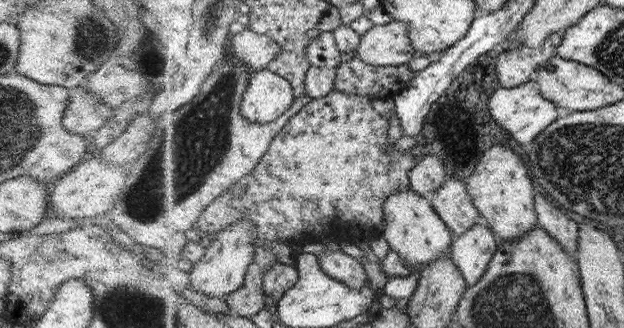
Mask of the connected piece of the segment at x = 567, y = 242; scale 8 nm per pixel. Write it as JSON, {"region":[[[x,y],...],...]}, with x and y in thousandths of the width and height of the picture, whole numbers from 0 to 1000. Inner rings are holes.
{"region":[[[859,588],[859,652],[864,652],[864,683],[877,710],[902,750],[905,765],[923,762],[923,732],[926,726],[926,695],[923,677],[917,677],[897,634],[891,634],[875,598]]]}

